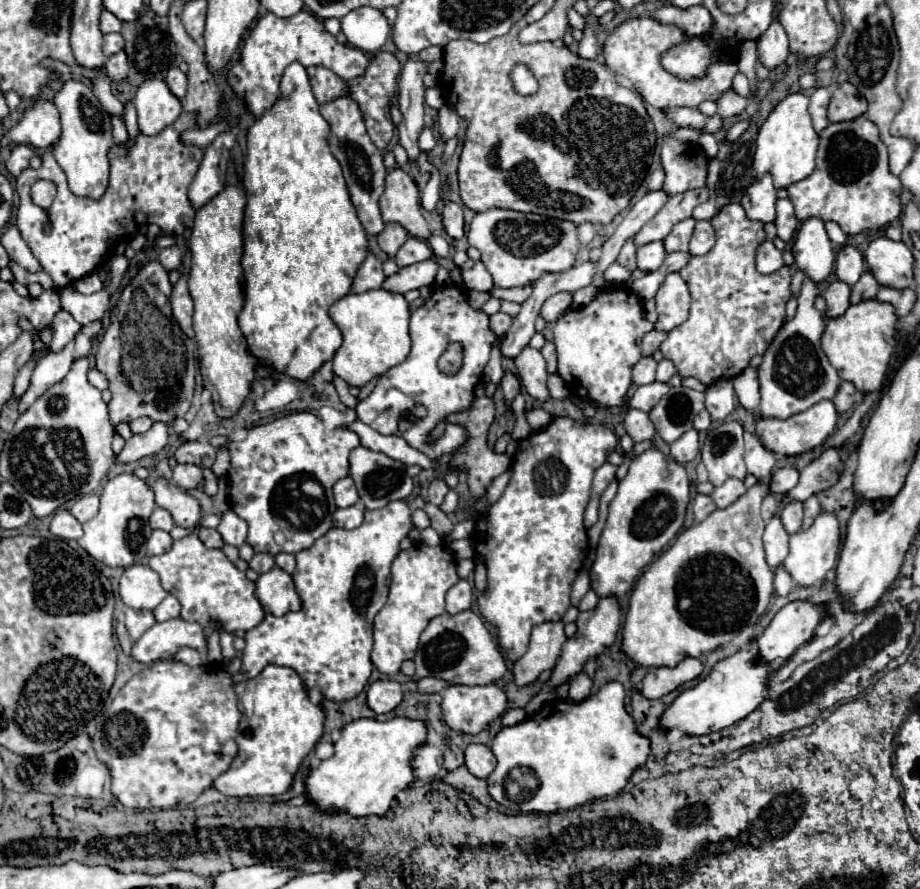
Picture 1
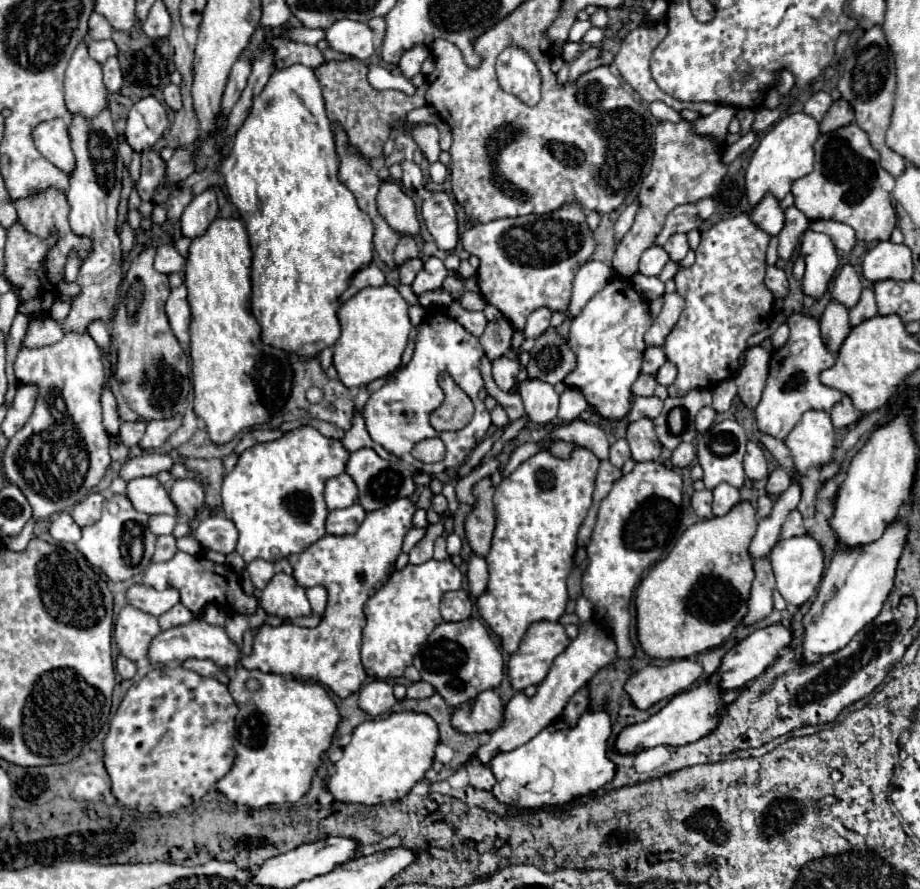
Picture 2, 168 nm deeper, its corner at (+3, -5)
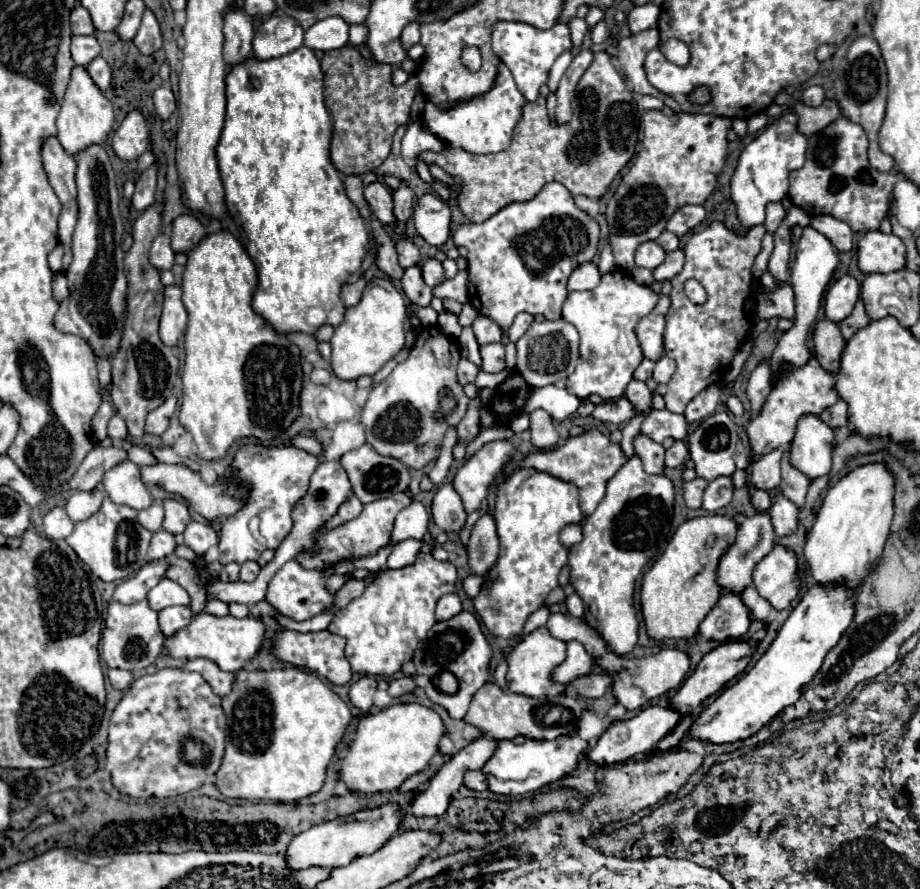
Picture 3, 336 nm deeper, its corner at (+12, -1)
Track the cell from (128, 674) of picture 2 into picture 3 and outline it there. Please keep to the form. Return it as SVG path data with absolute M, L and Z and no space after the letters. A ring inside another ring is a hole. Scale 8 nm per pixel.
M110 668L110 670L108 670L108 678L110 678L110 682L112 682L112 686L114 686L116 690L126 690L126 688L132 684L132 680L134 680L132 672L120 670L120 668Z

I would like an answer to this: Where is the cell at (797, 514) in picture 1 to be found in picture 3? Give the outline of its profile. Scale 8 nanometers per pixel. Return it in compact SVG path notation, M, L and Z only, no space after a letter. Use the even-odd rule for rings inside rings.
M784 494L776 496L776 500L774 500L774 504L770 506L768 512L772 516L774 534L778 538L796 532L796 526L798 526L798 506L792 504L788 498L784 498Z

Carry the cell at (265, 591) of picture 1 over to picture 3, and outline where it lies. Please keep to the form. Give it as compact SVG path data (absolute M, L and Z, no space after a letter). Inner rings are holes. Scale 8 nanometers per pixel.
M296 560L286 562L270 580L268 592L266 592L266 602L272 604L280 614L292 618L292 620L308 620L322 610L332 606L334 596L326 590L326 580L322 578L320 570L304 570Z

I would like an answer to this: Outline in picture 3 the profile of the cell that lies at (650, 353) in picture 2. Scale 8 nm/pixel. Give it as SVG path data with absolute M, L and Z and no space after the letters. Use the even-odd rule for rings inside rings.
M644 358L644 360L640 362L640 366L636 368L636 372L634 372L634 378L636 378L636 380L646 380L648 376L652 376L652 370L654 370L654 362L648 360L648 358Z

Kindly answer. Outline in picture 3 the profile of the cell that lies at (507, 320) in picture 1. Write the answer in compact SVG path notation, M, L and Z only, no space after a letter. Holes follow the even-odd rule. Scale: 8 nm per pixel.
M478 314L478 318L472 324L472 330L474 330L474 336L476 336L480 346L500 342L500 336L502 336L500 326L494 320L490 320L488 316L484 316L484 314Z

